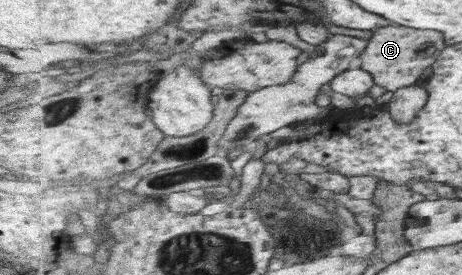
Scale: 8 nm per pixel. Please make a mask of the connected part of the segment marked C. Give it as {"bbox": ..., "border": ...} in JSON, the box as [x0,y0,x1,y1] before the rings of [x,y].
{"bbox":[359,24,446,92],"border":[[[392,24],[373,31],[368,40],[366,49],[359,57],[361,68],[373,75],[376,85],[392,92],[421,83],[424,73],[428,73],[428,69],[432,69],[432,65],[436,65],[436,61],[440,61],[440,51],[446,47],[442,33],[424,33],[418,29],[396,27]]]}

